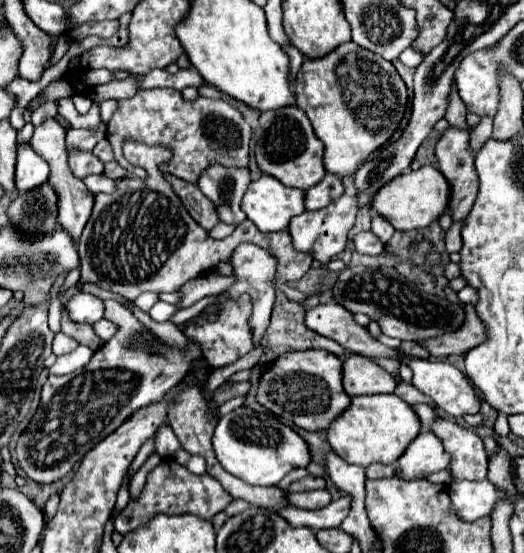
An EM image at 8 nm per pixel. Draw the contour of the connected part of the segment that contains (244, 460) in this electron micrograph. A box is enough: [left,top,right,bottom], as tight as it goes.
[213,406,309,486]

